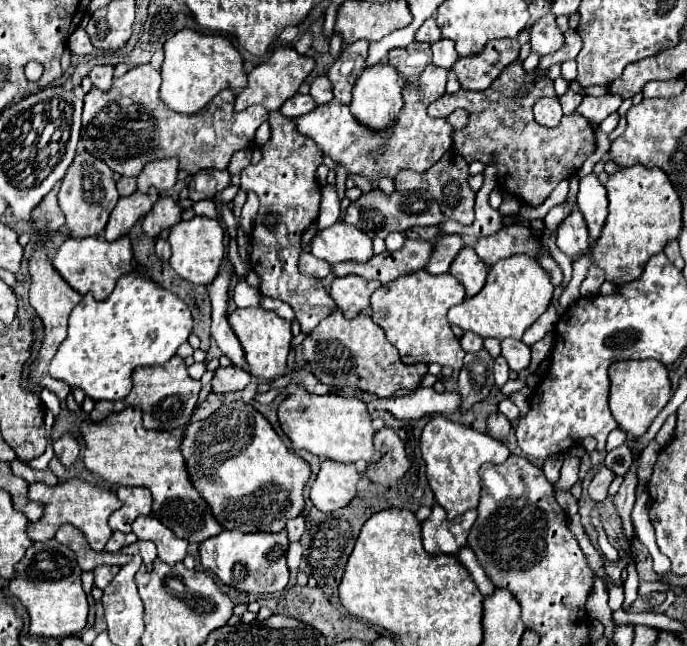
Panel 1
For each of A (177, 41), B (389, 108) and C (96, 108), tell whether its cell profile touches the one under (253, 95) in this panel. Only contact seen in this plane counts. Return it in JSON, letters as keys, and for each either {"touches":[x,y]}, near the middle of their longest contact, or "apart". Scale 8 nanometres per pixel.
{"A":{"touches":[246,85]},"B":"apart","C":{"touches":[247,106]}}

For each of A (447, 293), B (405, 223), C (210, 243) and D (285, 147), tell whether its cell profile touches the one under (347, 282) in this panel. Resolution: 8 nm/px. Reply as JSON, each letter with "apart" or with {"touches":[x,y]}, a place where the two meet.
{"A":{"touches":[370,297]},"B":"apart","C":"apart","D":{"touches":[333,299]}}

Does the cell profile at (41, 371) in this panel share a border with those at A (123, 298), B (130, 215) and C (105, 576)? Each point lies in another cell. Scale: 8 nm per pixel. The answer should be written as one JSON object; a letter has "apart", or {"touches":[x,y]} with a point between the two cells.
{"A":{"touches":[59,346]},"B":"apart","C":"apart"}

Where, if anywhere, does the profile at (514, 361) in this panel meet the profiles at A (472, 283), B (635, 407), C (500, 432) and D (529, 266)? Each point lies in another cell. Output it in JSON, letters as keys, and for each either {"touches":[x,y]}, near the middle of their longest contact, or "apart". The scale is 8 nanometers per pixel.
{"A":"apart","B":"apart","C":"apart","D":{"touches":[511,339]}}

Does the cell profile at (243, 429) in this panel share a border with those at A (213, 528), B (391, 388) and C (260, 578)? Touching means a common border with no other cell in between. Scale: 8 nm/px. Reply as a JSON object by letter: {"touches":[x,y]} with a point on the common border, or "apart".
{"A":{"touches":[194,484]},"B":"apart","C":{"touches":[254,531]}}

